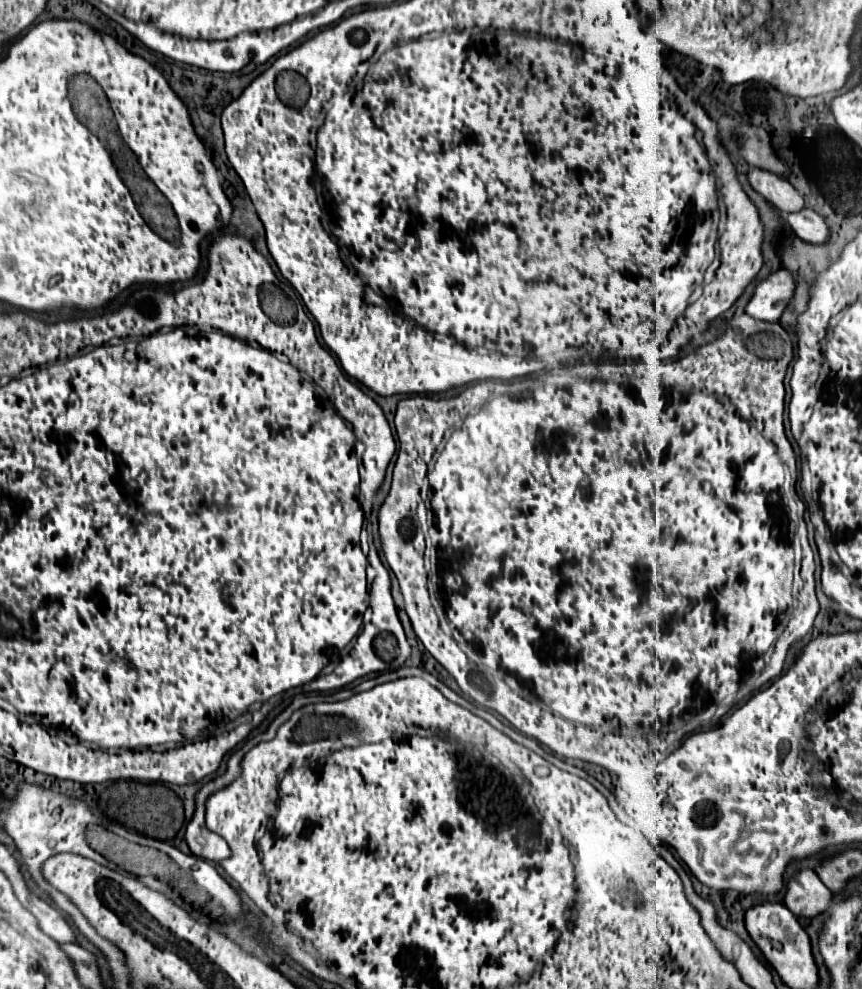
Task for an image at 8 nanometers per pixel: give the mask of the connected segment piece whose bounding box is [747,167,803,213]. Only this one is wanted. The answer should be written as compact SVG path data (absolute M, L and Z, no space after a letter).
M751 167L747 173L751 187L761 193L769 203L773 203L783 213L793 213L803 209L803 197L791 187L791 183L771 171Z

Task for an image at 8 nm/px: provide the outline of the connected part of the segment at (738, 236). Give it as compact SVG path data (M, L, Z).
M698 128L697 132L702 138L706 154L712 165L711 169L715 173L715 181L719 181L719 193L723 197L725 203L725 231L719 235L719 247L721 247L721 265L713 277L711 283L705 285L702 295L691 305L687 305L687 309L683 311L683 317L679 317L675 321L673 329L668 334L667 340L661 343L661 359L670 359L677 356L677 351L691 340L693 335L701 333L707 329L707 323L713 321L717 315L721 315L723 311L727 311L737 297L743 293L743 289L751 283L751 279L759 273L761 265L763 265L763 257L761 257L761 243L763 243L763 225L759 221L757 209L755 205L749 201L749 197L743 193L739 181L737 181L737 173L729 161L729 157L722 155L722 148L716 148L716 137L712 135L702 136L705 131Z

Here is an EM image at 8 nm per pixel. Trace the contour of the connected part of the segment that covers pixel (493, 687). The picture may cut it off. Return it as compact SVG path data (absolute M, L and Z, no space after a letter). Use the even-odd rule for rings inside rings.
M739 315L731 319L727 331L721 333L715 341L675 361L675 377L671 377L671 363L579 363L515 383L477 383L453 399L413 395L399 401L395 429L401 447L393 469L391 491L377 513L383 553L401 585L405 611L411 619L415 635L421 639L425 649L455 677L467 697L487 709L497 711L515 729L547 745L545 747L541 744L541 747L551 755L556 755L557 759L572 766L574 759L589 761L619 775L643 759L657 761L661 753L675 749L687 733L703 725L715 725L739 701L749 697L769 679L781 675L789 647L811 631L813 619L819 611L815 597L814 553L808 542L803 518L806 505L795 491L798 477L796 455L783 429L783 377L791 359L793 345L787 331L779 323L765 323L747 315ZM447 431L451 437L445 443L439 459L435 459L435 465L429 469L433 453L441 445ZM427 473L431 487L429 497L419 503L421 483L425 481ZM791 543L800 545L801 551L803 547L800 583L793 583L795 565Z

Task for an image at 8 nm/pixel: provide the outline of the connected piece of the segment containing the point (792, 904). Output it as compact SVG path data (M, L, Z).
M801 869L787 881L783 901L791 913L813 917L831 909L831 891L821 883L813 869Z

